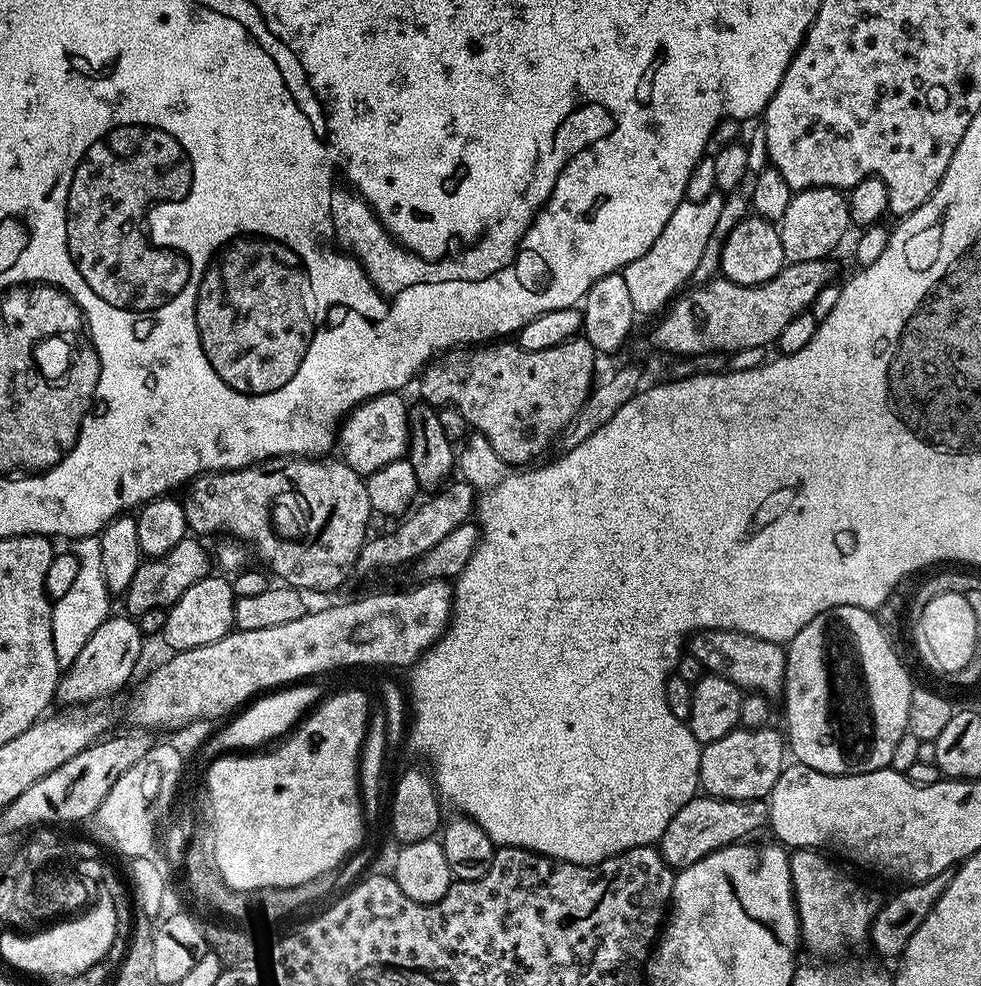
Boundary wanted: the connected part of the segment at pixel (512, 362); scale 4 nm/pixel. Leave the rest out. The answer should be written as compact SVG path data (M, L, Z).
M583 338L568 340L562 346L550 346L550 350L529 352L516 342L496 342L488 347L461 346L437 355L421 371L418 385L420 396L424 399L421 401L425 405L456 407L462 412L462 417L466 418L469 429L487 438L505 464L528 466L539 461L539 456L552 443L556 444L571 427L580 408L593 392L592 375L596 372L596 360L598 353Z

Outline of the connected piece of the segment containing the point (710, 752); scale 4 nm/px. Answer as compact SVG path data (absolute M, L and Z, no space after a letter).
M738 726L726 738L703 745L700 750L700 788L703 795L719 800L763 800L771 797L774 782L786 767L786 740L765 726L748 729Z

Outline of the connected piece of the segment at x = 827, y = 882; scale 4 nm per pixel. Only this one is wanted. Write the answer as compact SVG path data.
M798 848L787 857L788 869L792 872L792 890L794 893L794 912L798 917L798 936L816 956L836 956L855 944L869 939L872 923L882 905L882 896L863 888L848 872L843 872L823 851L815 848Z

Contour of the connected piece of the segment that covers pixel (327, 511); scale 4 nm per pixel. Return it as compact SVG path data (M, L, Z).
M324 462L292 463L296 464L289 466L288 473L267 472L267 467L253 466L251 468L241 468L239 472L217 472L215 474L197 476L195 480L191 481L190 487L187 489L187 492L189 491L188 497L183 497L182 500L184 513L186 514L186 522L188 523L189 529L191 529L197 537L205 538L204 536L212 536L215 532L224 532L220 534L228 538L235 538L241 545L247 546L250 552L250 547L252 547L253 554L261 560L259 563L263 565L275 579L276 576L280 579L277 581L283 582L289 588L298 588L308 594L311 594L311 592L332 592L335 588L343 586L344 579L346 579L348 575L350 577L353 575L356 562L360 559L360 548L364 545L366 537L369 535L368 519L373 519L374 513L370 506L368 485L365 477L359 476L354 470L350 470L350 466L343 462L332 464L329 468L324 464L320 464Z

